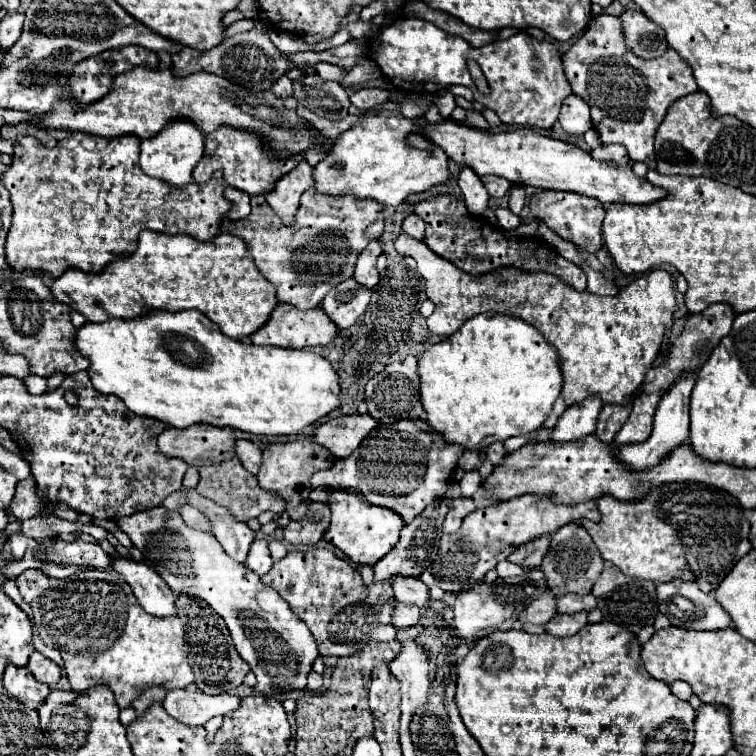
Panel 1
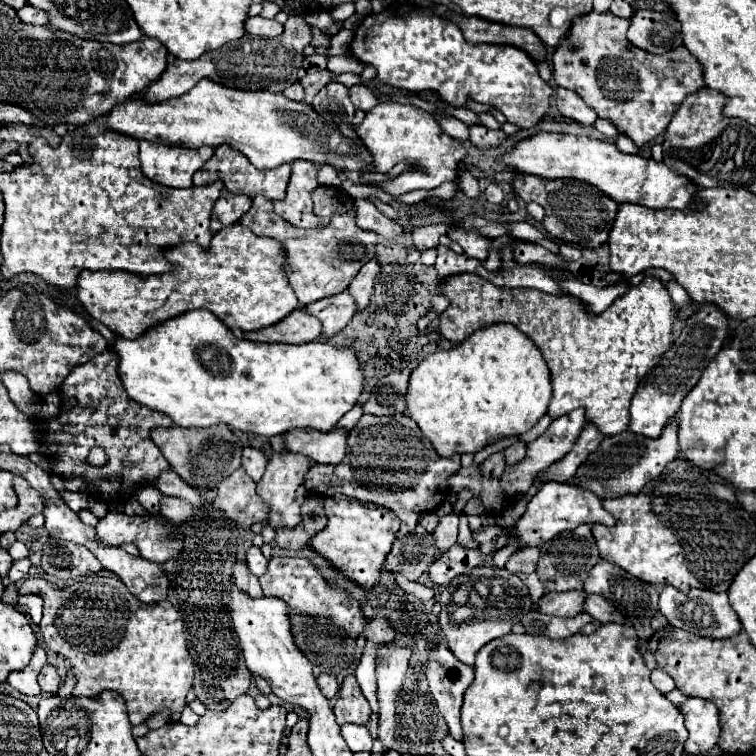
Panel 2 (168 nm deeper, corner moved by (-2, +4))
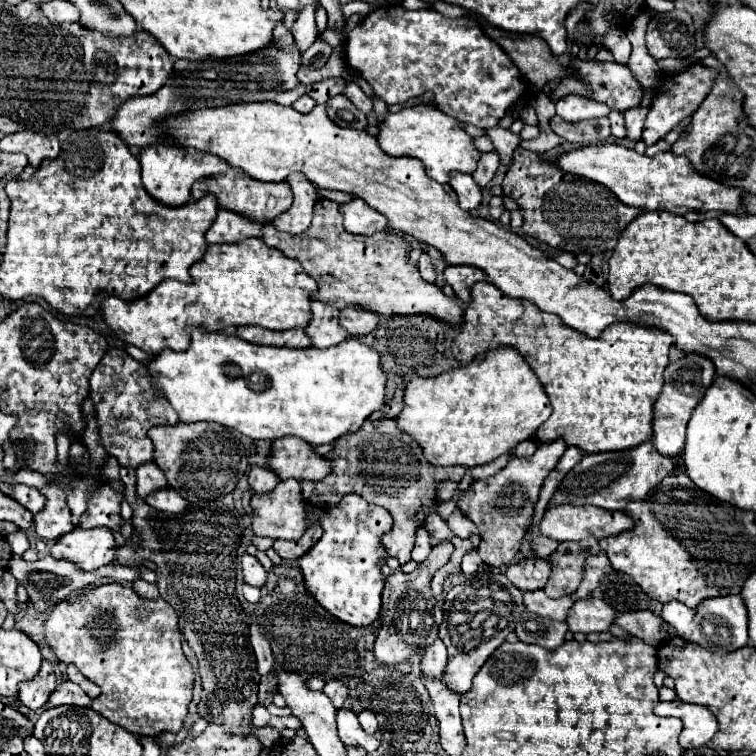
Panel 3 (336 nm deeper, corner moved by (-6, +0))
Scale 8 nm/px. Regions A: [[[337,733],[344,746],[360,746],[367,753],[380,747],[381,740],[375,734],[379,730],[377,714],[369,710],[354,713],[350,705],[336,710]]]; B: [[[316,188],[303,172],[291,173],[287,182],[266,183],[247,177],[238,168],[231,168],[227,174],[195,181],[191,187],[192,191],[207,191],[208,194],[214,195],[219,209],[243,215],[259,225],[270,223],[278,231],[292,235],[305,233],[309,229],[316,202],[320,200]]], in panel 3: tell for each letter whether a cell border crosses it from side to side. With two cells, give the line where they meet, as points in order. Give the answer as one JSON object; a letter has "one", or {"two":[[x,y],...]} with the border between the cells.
{"A":{"two":[[357,714],[359,725],[367,733],[374,735]]},"B":{"two":[[287,181],[287,185],[291,190],[291,205],[272,223]]}}

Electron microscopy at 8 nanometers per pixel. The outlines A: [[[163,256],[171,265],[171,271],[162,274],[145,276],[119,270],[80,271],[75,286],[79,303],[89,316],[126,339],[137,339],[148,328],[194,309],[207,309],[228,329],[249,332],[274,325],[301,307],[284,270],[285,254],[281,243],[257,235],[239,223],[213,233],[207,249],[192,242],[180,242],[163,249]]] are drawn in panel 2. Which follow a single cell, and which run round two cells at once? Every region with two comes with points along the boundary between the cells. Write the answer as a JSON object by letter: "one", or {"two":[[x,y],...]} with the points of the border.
{"A":"one"}

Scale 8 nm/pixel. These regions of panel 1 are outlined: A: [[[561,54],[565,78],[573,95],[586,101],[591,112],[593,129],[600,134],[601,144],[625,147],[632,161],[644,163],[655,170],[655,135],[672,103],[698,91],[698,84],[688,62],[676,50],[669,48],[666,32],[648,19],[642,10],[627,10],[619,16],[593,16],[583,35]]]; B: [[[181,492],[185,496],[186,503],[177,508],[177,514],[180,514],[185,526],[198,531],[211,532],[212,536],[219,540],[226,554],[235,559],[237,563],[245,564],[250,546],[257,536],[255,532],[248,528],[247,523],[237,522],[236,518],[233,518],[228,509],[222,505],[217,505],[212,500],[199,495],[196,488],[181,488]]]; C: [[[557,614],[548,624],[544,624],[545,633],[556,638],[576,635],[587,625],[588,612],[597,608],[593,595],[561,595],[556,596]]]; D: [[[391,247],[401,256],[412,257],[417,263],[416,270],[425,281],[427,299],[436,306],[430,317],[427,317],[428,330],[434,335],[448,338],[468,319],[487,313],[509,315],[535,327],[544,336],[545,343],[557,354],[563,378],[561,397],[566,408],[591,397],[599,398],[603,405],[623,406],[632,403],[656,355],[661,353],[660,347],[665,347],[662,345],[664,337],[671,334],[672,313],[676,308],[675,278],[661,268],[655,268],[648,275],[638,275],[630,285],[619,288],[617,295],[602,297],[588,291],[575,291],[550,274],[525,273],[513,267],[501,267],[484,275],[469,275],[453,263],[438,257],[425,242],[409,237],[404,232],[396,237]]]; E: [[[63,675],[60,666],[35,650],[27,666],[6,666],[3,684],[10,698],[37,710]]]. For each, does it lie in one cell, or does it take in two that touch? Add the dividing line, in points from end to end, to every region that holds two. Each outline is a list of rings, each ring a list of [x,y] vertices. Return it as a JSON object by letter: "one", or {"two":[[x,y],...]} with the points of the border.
{"A":{"two":[[620,16],[625,46],[629,50],[648,59],[659,56],[668,47]]},"B":{"two":[[186,503],[194,506],[207,519],[211,531]]},"C":{"two":[[587,612],[580,610],[575,613],[557,614]]},"D":"one","E":{"two":[[27,666],[33,676],[50,690]]}}

